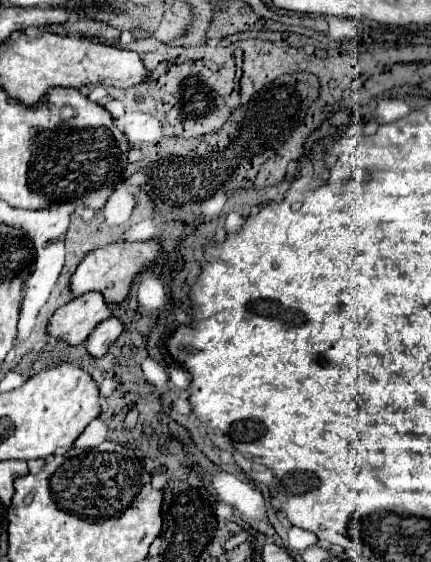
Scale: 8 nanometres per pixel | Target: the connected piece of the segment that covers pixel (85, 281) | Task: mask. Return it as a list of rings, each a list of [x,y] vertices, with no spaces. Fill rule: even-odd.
[[[158,240],[148,242],[132,242],[132,244],[108,244],[90,252],[76,268],[70,278],[70,292],[72,296],[82,296],[86,292],[100,292],[108,304],[120,304],[126,300],[128,290],[132,286],[132,278],[142,272],[144,268],[156,264],[160,260],[160,244]]]

